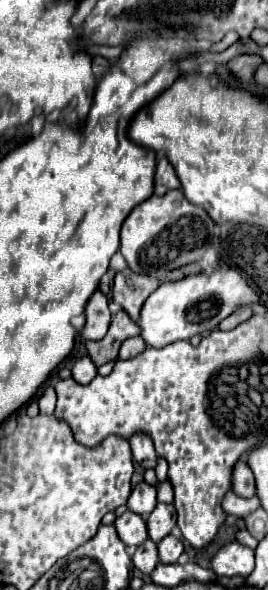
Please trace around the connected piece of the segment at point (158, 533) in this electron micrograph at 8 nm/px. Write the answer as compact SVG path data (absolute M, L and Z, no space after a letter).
M158 503L148 517L148 535L154 543L158 543L160 539L164 539L172 531L174 525L176 525L174 505Z

